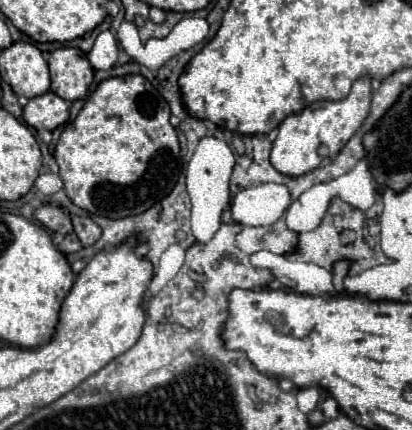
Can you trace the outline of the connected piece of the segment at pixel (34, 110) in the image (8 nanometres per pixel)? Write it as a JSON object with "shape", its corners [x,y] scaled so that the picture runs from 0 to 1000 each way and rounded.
{"shape":[[[131,214],[73,228],[73,237],[58,247],[58,279],[68,293],[87,302],[131,302],[150,293],[165,274],[170,274],[170,251],[160,233],[150,233]]]}

